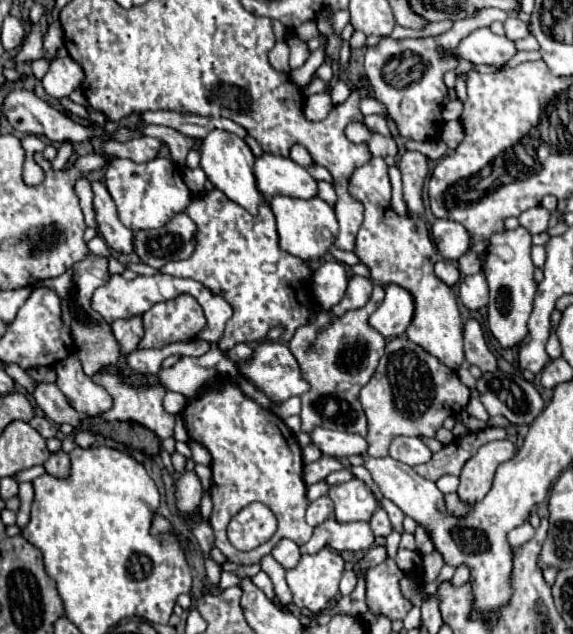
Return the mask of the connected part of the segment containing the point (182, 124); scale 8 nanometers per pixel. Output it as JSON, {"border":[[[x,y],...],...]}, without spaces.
{"border":[[[157,110],[157,112],[145,112],[143,124],[161,124],[179,130],[185,136],[191,138],[205,138],[205,132],[211,132],[213,128],[221,128],[227,132],[233,132],[241,138],[247,136],[247,130],[239,124],[235,124],[229,118],[203,118],[199,114],[181,114],[175,110]]]}

